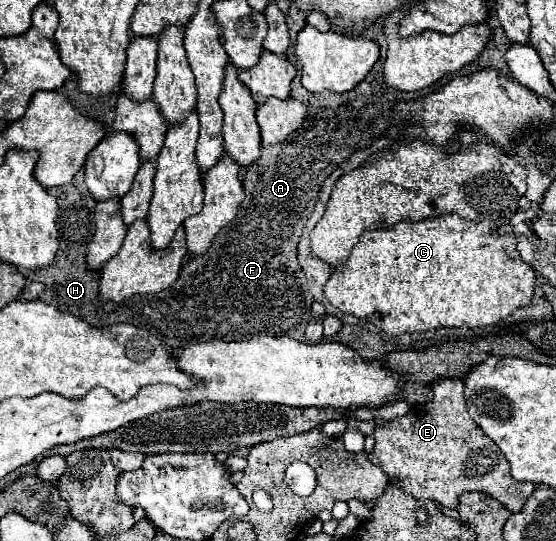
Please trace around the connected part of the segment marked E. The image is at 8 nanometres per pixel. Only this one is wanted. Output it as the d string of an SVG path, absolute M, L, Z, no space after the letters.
M458 379L436 381L432 391L434 399L430 403L414 405L408 415L376 427L376 445L370 453L370 461L380 465L394 485L416 499L428 497L440 501L448 509L458 509L460 495L478 491L494 497L512 513L518 513L534 485L510 477L510 467L506 465L502 451L468 415L464 383Z

